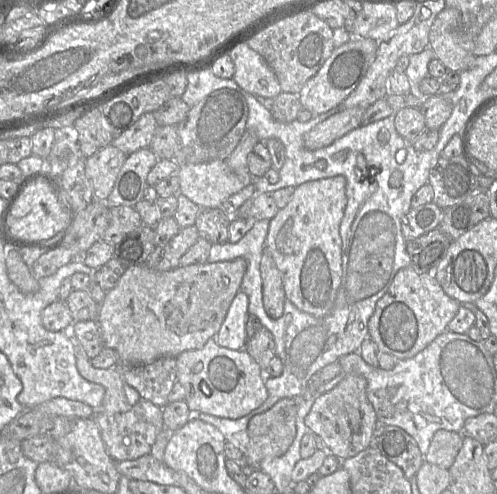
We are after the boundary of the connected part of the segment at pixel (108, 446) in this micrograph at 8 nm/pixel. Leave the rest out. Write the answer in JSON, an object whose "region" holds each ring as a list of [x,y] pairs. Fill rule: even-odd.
{"region":[[[142,399],[123,413],[106,414],[95,413],[92,417],[100,429],[100,434],[107,454],[114,461],[135,460],[151,452],[158,434],[164,430],[163,408],[152,402]]]}

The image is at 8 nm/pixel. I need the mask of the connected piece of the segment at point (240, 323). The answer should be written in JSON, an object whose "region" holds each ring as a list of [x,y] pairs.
{"region":[[[239,291],[225,316],[225,319],[215,335],[215,340],[219,346],[231,349],[242,350],[247,342],[246,319],[248,312],[248,296]]]}

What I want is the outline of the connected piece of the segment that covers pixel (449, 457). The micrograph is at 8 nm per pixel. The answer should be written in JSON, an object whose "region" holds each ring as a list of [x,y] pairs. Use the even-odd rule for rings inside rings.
{"region":[[[437,430],[431,439],[424,460],[441,468],[449,469],[461,448],[463,437],[462,432]]]}

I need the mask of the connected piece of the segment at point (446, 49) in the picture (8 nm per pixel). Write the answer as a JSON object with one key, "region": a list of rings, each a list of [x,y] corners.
{"region":[[[445,7],[430,28],[429,47],[447,70],[462,72],[473,67],[475,56],[455,42],[453,31],[457,27],[460,27],[460,11]]]}

